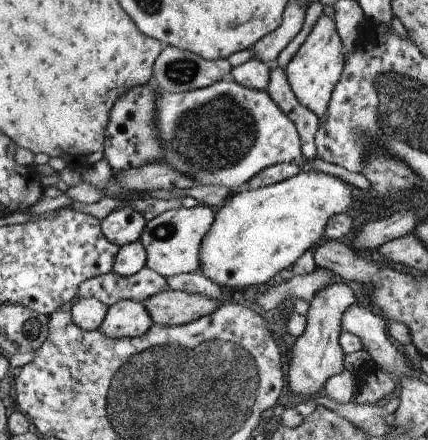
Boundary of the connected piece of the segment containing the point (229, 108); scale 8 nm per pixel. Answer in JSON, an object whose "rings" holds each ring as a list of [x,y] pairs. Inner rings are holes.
{"rings":[[[220,80],[211,86],[197,89],[194,91],[184,92],[184,93],[163,93],[157,92],[158,98],[154,101],[156,106],[156,112],[154,113],[154,123],[153,127],[156,130],[156,135],[160,138],[160,145],[162,146],[162,156],[158,159],[157,163],[165,163],[166,165],[171,165],[176,171],[182,172],[182,175],[187,175],[194,180],[194,184],[197,185],[217,185],[224,186],[227,188],[235,188],[243,184],[243,182],[248,181],[252,176],[255,176],[260,170],[265,167],[277,164],[277,163],[289,163],[295,166],[300,166],[305,164],[305,158],[301,152],[300,138],[298,132],[296,131],[295,125],[291,120],[281,112],[281,109],[267,96],[265,91],[258,91],[255,89],[248,89],[235,81],[227,82],[227,80]]]}

